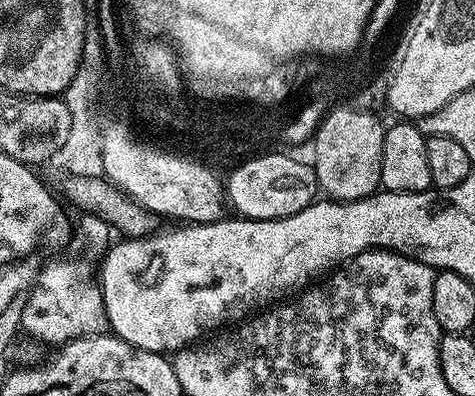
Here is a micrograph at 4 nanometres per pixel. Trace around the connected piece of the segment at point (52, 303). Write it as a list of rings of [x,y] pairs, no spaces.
[[[72,255],[46,261],[22,309],[20,326],[23,334],[52,347],[63,346],[82,336],[105,334],[109,330],[108,318],[99,282],[94,278],[94,267]]]

